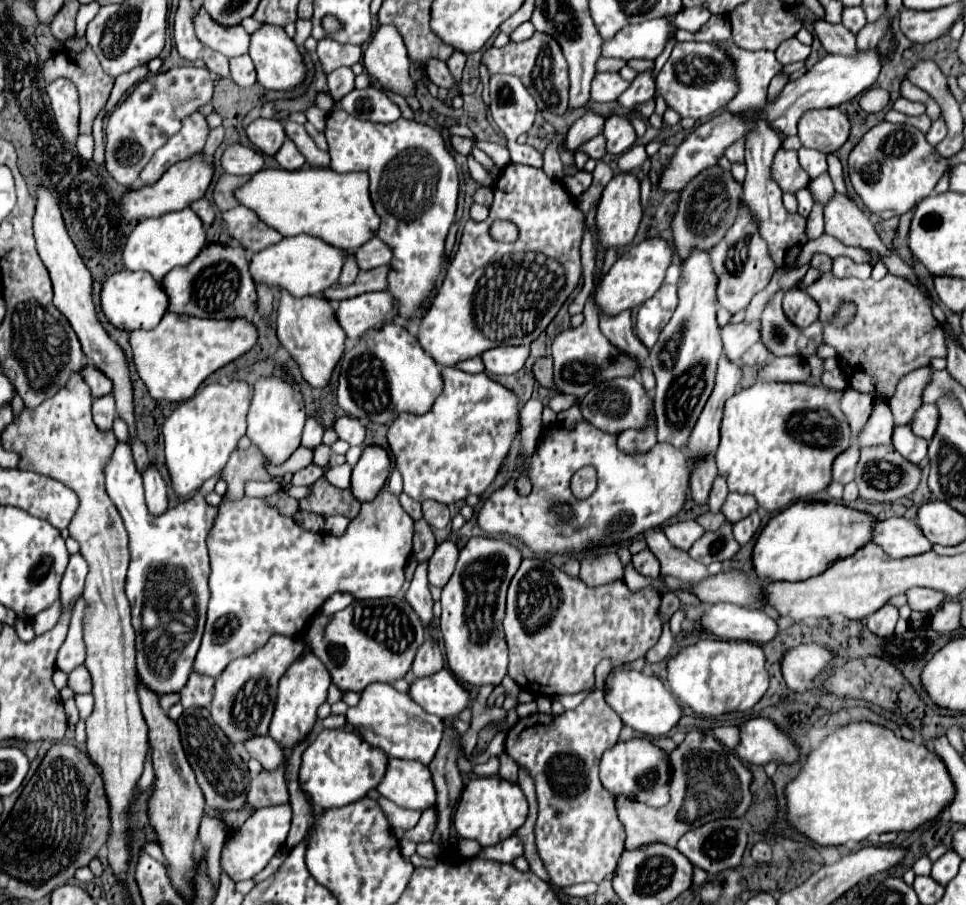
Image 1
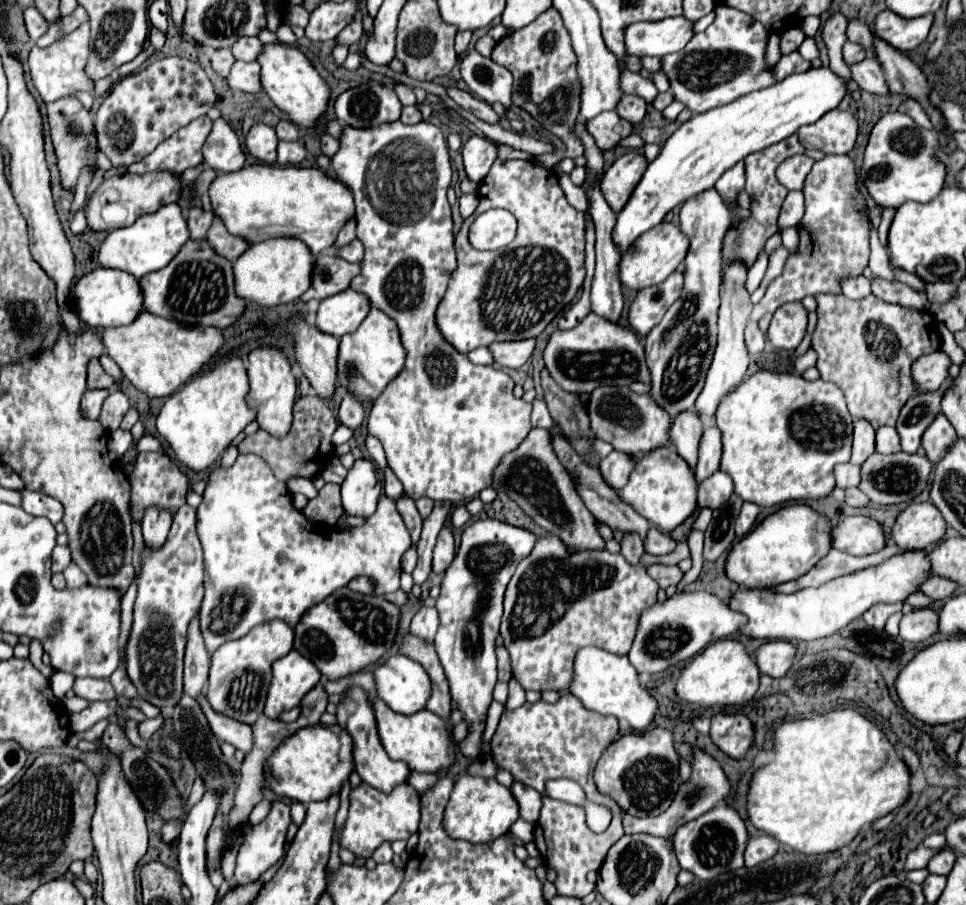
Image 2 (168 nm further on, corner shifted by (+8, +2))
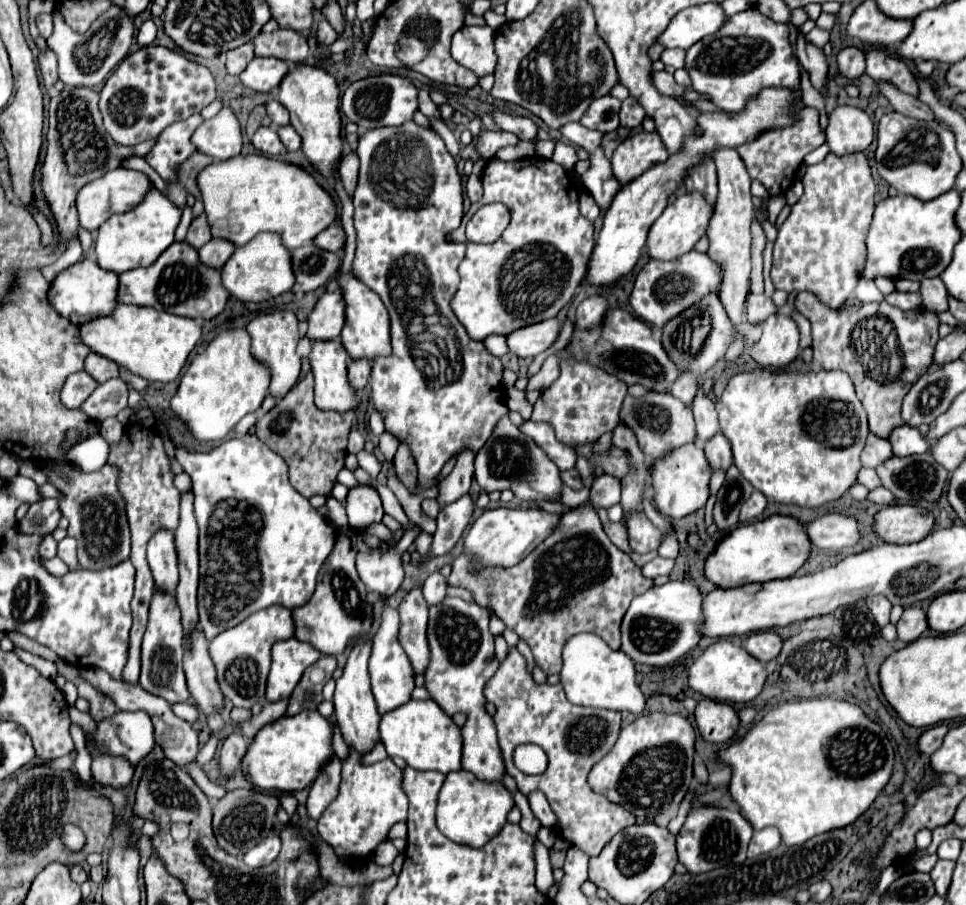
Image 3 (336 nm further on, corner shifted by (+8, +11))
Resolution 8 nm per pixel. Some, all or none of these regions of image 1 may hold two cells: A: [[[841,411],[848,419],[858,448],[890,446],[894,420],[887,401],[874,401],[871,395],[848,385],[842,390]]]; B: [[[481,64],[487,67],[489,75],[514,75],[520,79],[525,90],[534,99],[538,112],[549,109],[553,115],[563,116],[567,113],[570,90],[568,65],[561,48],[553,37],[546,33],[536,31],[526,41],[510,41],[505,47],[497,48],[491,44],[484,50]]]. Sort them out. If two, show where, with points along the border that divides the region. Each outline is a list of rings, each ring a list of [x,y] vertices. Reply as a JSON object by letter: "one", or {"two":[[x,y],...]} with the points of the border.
{"A":{"two":[[874,401],[871,404],[868,416],[854,437]]},"B":"one"}

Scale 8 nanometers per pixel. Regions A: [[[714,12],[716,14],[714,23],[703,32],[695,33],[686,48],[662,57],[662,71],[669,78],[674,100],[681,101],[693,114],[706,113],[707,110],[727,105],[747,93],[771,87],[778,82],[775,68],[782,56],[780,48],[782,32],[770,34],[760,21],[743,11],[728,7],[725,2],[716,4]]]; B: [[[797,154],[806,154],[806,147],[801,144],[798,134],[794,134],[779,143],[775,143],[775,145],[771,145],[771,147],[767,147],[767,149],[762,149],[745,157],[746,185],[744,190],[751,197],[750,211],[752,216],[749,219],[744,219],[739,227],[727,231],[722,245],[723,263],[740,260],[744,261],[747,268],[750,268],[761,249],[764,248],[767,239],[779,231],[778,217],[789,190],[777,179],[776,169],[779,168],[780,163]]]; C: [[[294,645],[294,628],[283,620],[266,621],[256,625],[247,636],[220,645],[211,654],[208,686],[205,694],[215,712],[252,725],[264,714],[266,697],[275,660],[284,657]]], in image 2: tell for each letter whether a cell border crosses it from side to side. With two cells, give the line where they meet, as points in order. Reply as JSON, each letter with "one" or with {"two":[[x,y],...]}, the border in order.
{"A":{"two":[[770,34],[767,38],[764,55],[769,63],[775,65]]},"B":"one","C":"one"}

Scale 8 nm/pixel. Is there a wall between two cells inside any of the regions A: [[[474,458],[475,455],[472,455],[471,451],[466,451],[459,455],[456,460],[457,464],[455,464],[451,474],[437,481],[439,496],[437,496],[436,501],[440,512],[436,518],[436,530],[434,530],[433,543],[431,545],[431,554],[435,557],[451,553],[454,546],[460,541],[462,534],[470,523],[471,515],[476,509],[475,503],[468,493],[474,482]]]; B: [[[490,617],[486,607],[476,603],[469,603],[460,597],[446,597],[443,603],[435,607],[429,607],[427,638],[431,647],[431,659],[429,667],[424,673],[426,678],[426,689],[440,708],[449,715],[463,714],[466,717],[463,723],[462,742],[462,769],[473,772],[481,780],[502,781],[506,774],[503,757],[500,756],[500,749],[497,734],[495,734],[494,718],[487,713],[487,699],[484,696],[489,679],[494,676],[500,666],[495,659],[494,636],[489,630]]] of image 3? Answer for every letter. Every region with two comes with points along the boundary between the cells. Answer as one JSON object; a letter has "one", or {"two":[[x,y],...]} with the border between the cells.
{"A":{"two":[[468,493],[461,495],[440,509]]},"B":"one"}

